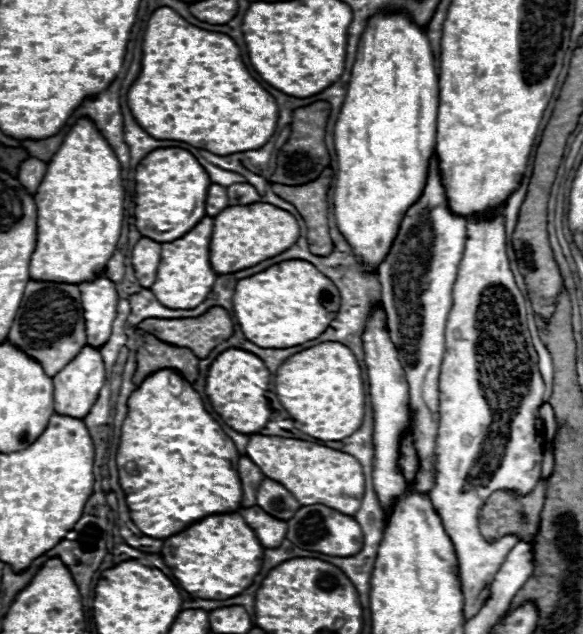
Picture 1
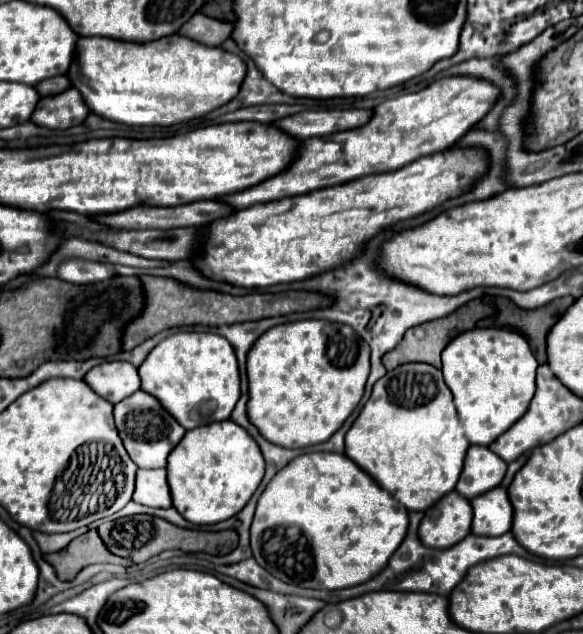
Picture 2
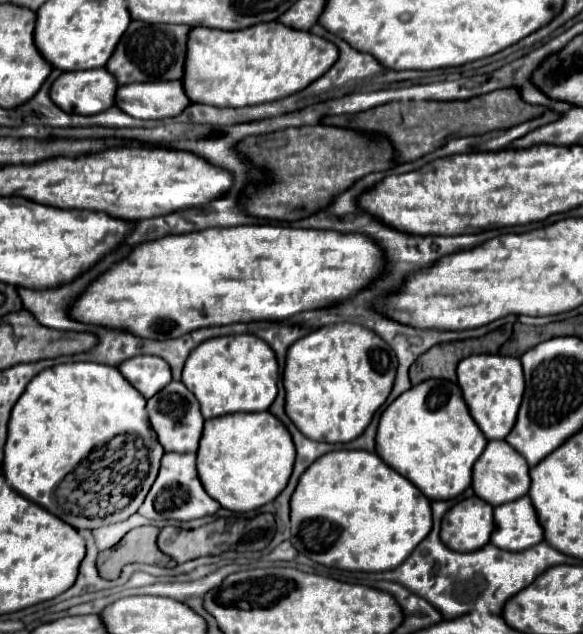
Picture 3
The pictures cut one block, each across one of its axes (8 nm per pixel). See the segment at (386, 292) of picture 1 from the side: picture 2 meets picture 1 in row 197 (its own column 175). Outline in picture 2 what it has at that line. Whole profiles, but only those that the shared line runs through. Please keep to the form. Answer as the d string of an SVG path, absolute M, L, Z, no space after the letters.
M144 390L134 392L114 406L114 422L128 456L138 468L166 468L168 454L186 434L186 430L160 406L160 402Z

